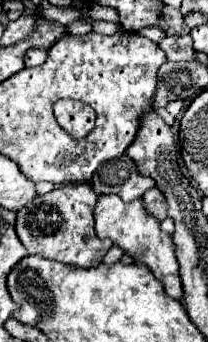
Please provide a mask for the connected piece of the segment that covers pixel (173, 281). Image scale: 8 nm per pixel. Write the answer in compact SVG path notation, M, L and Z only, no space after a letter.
M99 196L95 210L93 210L93 216L95 216L95 232L99 238L111 238L113 244L123 248L129 256L133 256L133 260L137 264L145 264L153 272L153 276L163 282L165 292L171 298L181 300L183 288L181 288L179 264L175 258L173 240L169 234L165 234L159 228L159 222L155 220L155 216L151 216L145 210L143 200L123 202L119 196Z

